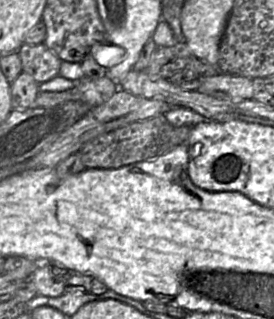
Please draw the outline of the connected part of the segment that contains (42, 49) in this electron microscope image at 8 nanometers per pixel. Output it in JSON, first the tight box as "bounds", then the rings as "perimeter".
{"bounds":[19,43,62,84],"perimeter":[[[44,43],[23,44],[19,50],[23,72],[34,78],[38,84],[47,82],[59,75],[62,60]]]}

